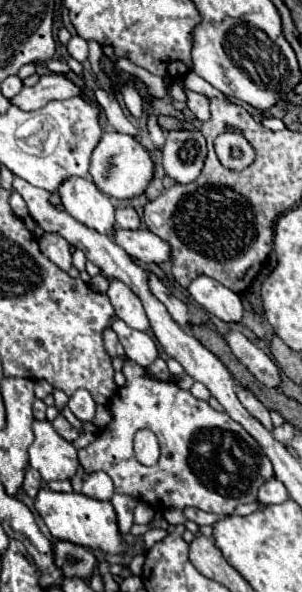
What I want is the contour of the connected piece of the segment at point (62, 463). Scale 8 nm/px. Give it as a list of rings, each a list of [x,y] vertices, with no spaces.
[[[47,420],[33,422],[35,440],[29,446],[29,464],[41,472],[45,482],[71,480],[79,468],[77,450],[61,438]]]

